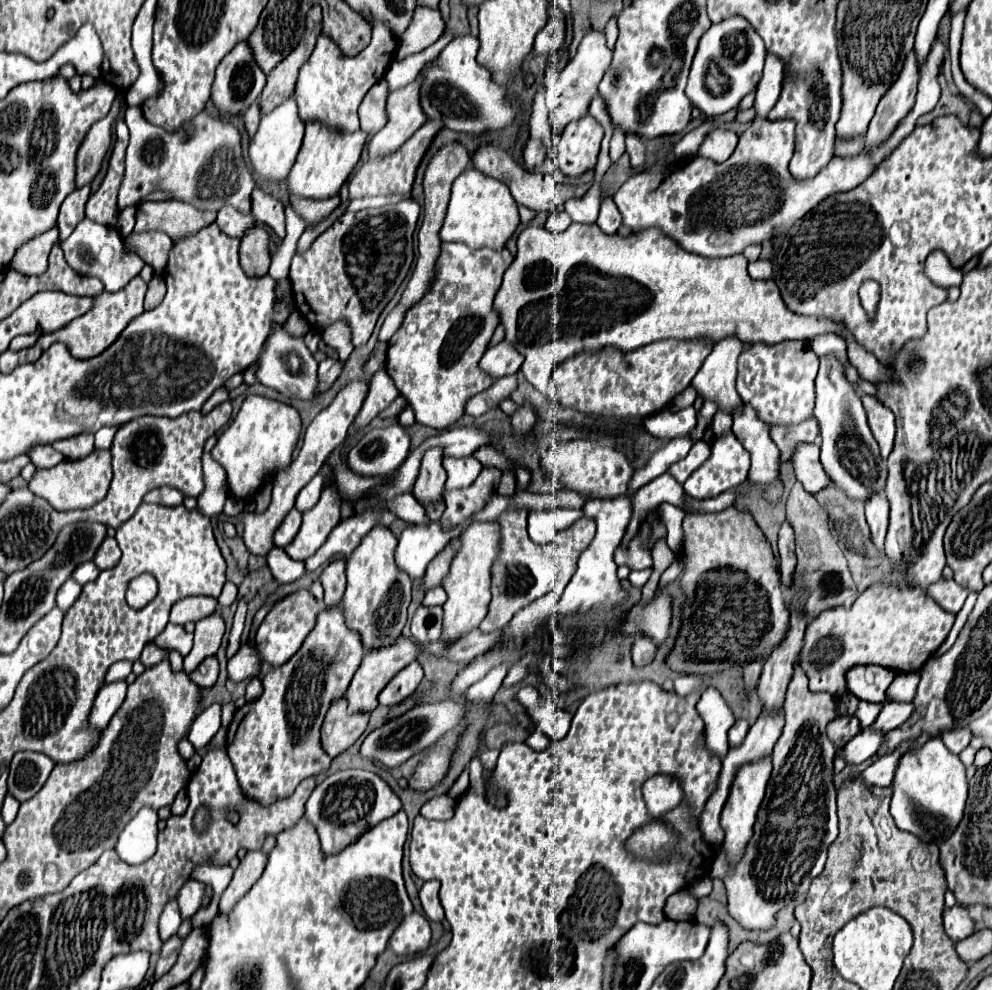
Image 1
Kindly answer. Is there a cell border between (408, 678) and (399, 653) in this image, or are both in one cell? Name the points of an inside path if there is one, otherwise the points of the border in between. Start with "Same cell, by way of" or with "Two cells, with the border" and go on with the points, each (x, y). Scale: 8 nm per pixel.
Two cells, with the border (379, 704), (378, 696), (388, 685), (388, 682), (391, 682), (392, 678), (400, 670), (408, 666), (410, 662), (417, 661)

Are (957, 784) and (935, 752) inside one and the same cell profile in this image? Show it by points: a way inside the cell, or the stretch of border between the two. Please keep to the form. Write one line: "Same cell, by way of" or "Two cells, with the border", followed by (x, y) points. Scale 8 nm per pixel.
Same cell, by way of (946, 766)

